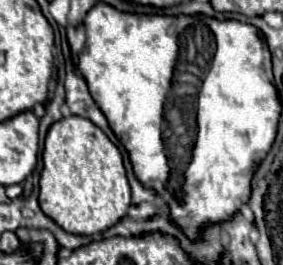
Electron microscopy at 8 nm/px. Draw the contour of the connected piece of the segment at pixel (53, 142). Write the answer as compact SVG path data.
M67 117L51 125L45 137L39 207L65 233L95 235L127 215L131 189L127 183L121 151L83 117Z

